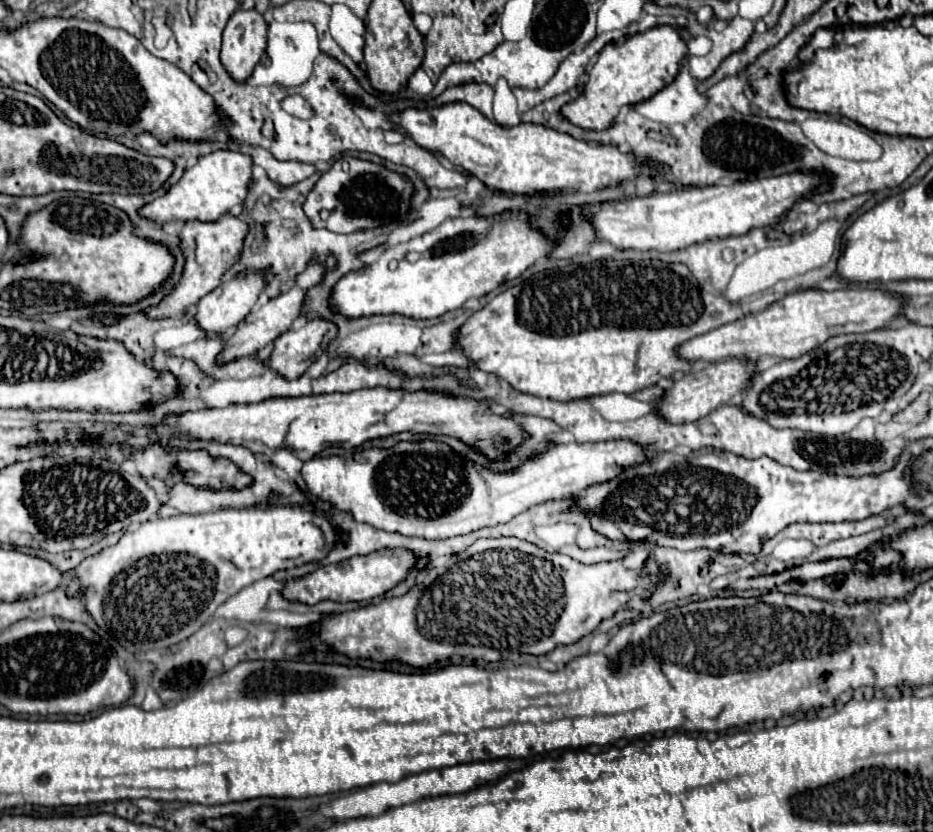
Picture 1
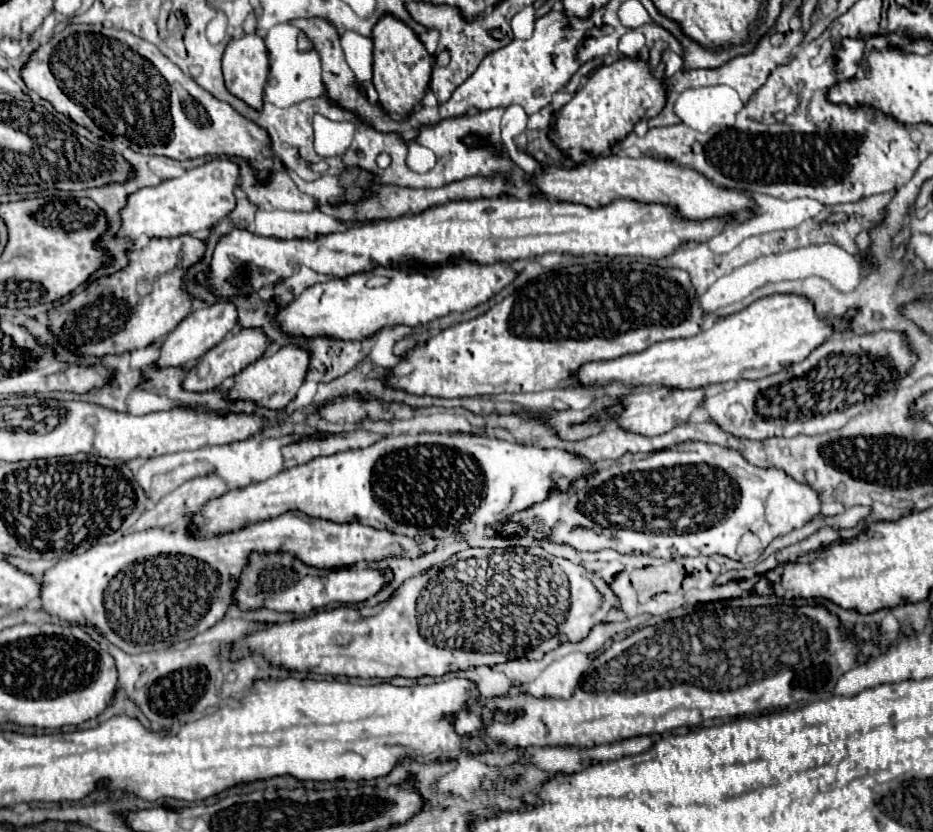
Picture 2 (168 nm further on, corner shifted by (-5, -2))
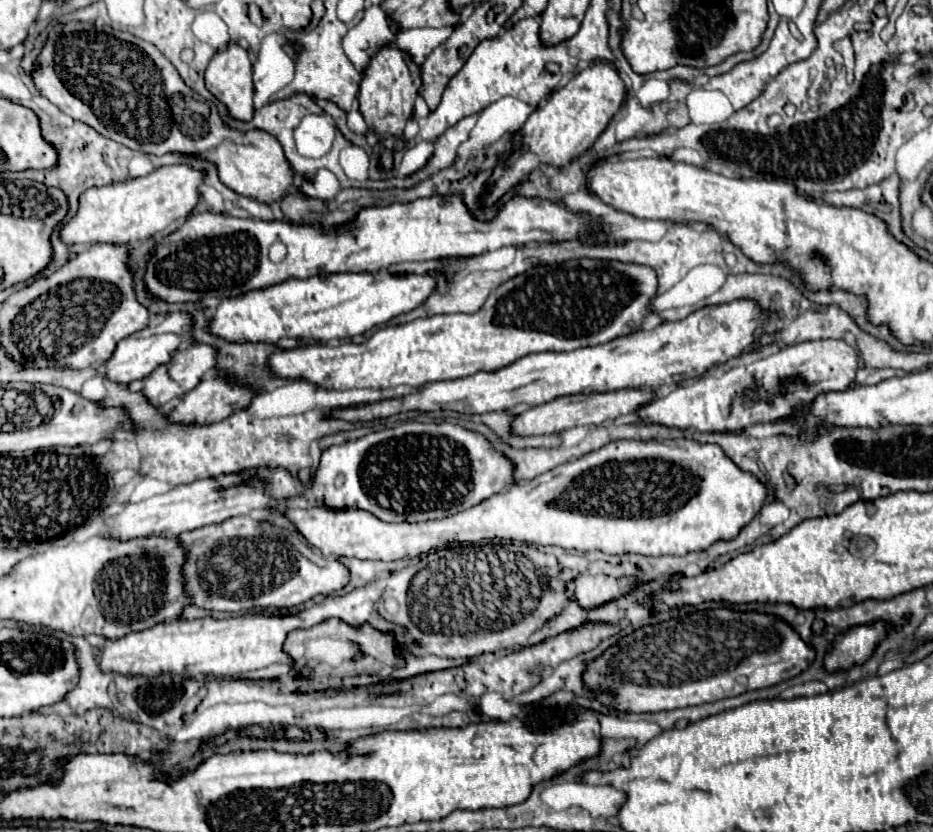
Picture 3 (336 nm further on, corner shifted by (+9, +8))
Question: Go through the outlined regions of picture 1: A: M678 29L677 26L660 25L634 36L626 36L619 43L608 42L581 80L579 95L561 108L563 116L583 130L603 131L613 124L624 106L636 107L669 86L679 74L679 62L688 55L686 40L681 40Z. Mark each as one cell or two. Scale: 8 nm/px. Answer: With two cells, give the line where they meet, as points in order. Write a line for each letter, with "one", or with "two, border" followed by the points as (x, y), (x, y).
A: one

